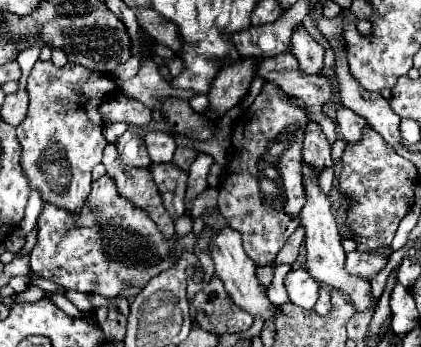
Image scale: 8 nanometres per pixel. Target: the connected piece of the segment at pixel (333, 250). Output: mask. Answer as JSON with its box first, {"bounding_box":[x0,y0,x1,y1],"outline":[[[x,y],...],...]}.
{"bounding_box":[300,165,376,313],"outline":[[[304,165],[302,171],[304,171],[304,187],[306,187],[306,205],[304,205],[302,213],[300,213],[300,217],[302,217],[302,225],[306,227],[306,251],[308,251],[306,253],[306,265],[308,265],[310,275],[318,283],[330,285],[330,287],[342,291],[348,297],[348,301],[354,305],[356,313],[364,313],[364,311],[374,309],[376,299],[372,295],[370,281],[366,281],[362,277],[356,277],[356,275],[350,275],[344,269],[346,253],[344,253],[342,243],[340,243],[336,221],[334,221],[334,217],[330,213],[330,199],[318,187],[318,175],[308,165]]]}

